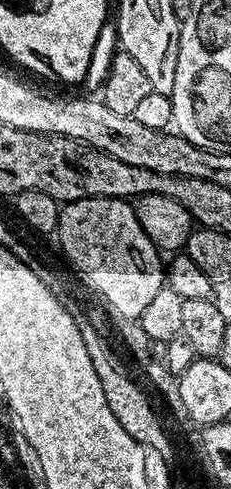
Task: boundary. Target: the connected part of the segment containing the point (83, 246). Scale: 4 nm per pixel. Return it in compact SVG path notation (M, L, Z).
M80 198L62 209L60 234L66 256L105 297L106 304L125 318L140 319L162 288L163 262L161 266L162 255L143 232L136 209L124 198Z

